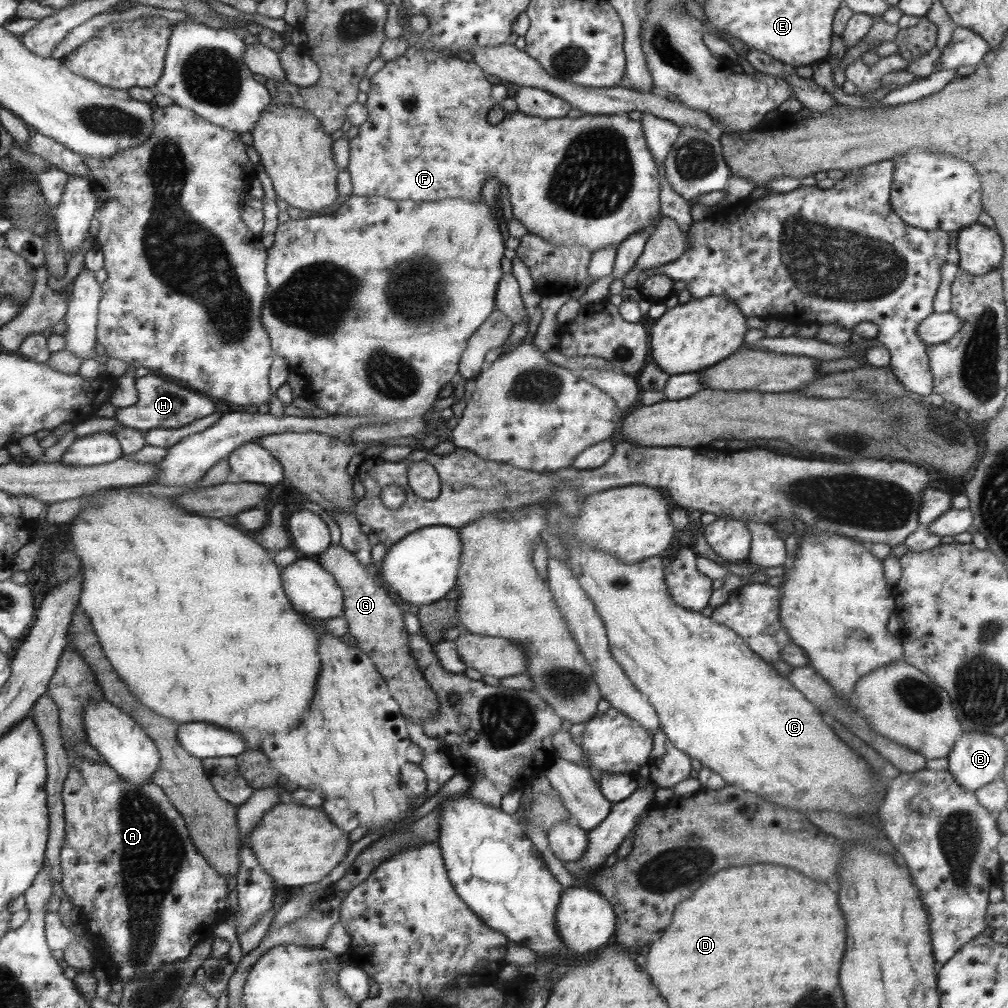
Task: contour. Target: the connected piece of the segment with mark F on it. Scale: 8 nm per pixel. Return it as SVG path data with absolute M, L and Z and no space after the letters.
M407 47L407 50L394 60L385 62L385 65L375 72L369 79L369 92L366 93L366 101L364 103L367 109L367 120L358 126L358 132L354 138L348 140L350 143L350 160L346 166L349 173L352 191L351 195L359 196L382 196L396 201L415 201L415 202L435 202L444 198L463 198L469 201L477 201L482 197L483 185L487 178L495 177L499 182L499 188L504 185L509 194L509 202L511 205L512 218L522 222L527 227L527 232L543 237L545 241L553 243L553 245L581 245L587 247L589 251L613 245L617 248L619 243L631 234L641 231L641 229L649 229L647 225L651 221L657 219L659 212L659 174L657 174L657 164L653 162L653 156L647 148L642 126L637 120L628 119L625 115L587 115L583 114L576 118L539 118L538 116L525 116L519 110L504 113L503 118L495 125L491 125L491 118L487 118L487 114L491 114L493 101L491 98L491 88L495 84L491 84L487 80L487 71L484 71L475 62L464 62L452 56L443 56L439 51L425 49L423 47Z

